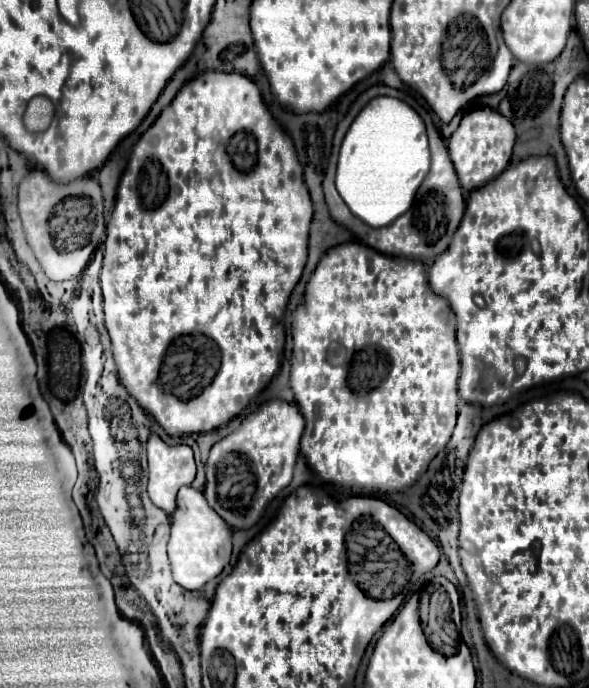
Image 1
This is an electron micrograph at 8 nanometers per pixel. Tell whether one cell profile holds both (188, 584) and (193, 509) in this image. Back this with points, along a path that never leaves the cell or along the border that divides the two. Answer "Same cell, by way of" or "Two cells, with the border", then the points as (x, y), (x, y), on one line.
Same cell, by way of (195, 547)

